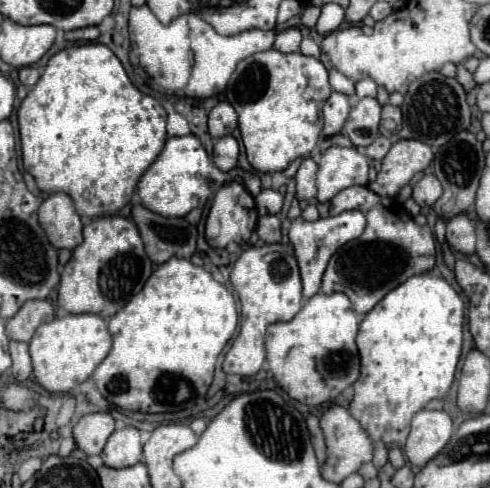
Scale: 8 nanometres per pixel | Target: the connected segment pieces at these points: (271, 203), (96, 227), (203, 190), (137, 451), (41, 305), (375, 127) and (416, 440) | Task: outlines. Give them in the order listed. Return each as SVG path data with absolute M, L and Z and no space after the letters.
M263 189L257 197L257 212L259 216L271 215L271 213L279 213L283 206L284 197L279 191L273 189Z
M111 215L93 219L83 229L83 243L75 247L69 263L61 273L57 305L69 313L95 313L103 319L115 315L153 273L153 263L147 259L143 241L135 221Z
M195 135L169 137L155 163L145 171L137 185L141 203L163 217L185 217L191 209L203 207L217 189L235 177L235 171L221 171L205 153Z
M135 427L115 431L101 453L103 463L107 467L131 467L141 461L141 455L143 455L141 435L139 429Z
M27 301L5 325L5 333L15 341L29 341L41 323L53 321L55 311L49 301Z
M363 97L351 109L349 121L343 131L349 135L355 147L367 147L379 137L381 105L375 97Z
M419 411L411 421L411 433L403 447L407 459L415 467L427 465L451 439L453 423L445 411Z

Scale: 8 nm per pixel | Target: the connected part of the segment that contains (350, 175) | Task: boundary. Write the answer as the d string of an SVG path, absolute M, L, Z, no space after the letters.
M329 147L319 161L317 201L331 201L341 189L367 185L369 161L355 147Z

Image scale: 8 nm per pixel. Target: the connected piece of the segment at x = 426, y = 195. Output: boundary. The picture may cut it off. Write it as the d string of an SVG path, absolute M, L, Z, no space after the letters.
M433 173L423 175L415 185L413 185L413 199L419 205L433 205L441 197L443 189L439 185L439 179Z

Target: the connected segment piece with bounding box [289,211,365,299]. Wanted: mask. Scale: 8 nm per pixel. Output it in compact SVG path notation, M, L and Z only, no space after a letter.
M343 211L341 215L327 217L327 219L317 219L317 221L305 221L305 219L295 219L289 229L289 239L295 249L295 257L299 263L301 271L301 281L303 281L303 297L309 299L315 293L319 293L321 287L321 277L325 273L325 267L331 259L331 255L349 243L351 239L357 239L365 229L365 217L359 211Z

